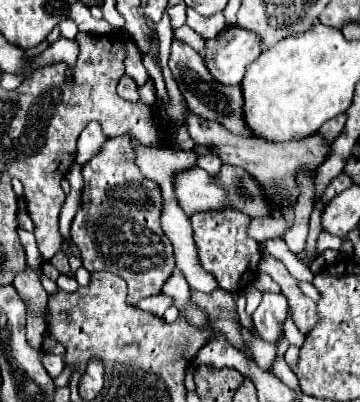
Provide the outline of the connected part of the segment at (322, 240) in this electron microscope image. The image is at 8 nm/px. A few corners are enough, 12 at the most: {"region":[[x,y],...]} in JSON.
{"region":[[322,231],[317,240],[318,256],[326,249],[340,250],[343,238]]}

